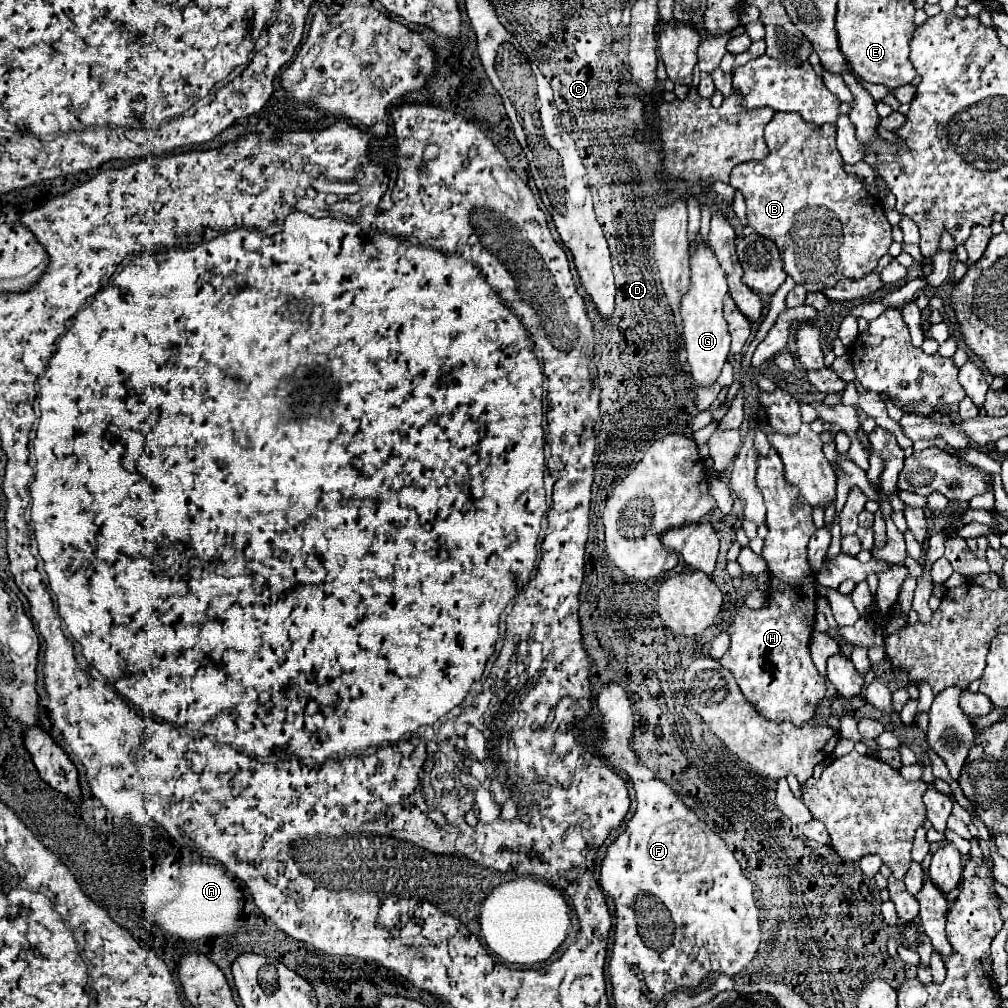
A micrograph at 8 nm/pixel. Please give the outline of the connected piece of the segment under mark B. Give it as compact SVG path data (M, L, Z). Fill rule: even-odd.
M776 112L774 118L766 124L766 130L764 130L764 138L766 138L766 144L770 148L770 154L764 158L764 160L754 160L754 162L744 162L744 164L738 164L732 174L730 174L730 186L740 190L746 198L746 220L748 220L748 226L752 226L758 234L770 238L776 242L776 246L782 250L782 258L784 258L784 270L788 276L794 278L796 284L802 284L808 292L818 292L818 290L826 290L830 286L836 286L838 280L842 278L864 278L866 274L874 272L876 270L876 264L878 260L888 252L890 244L894 242L892 240L892 226L890 222L886 220L884 216L884 208L882 208L882 202L874 196L864 196L862 198L862 186L860 182L856 180L854 174L846 174L844 168L842 168L842 156L836 148L836 124L822 124L822 126L810 126L810 122L804 122L804 118L800 114L788 114L788 112Z

